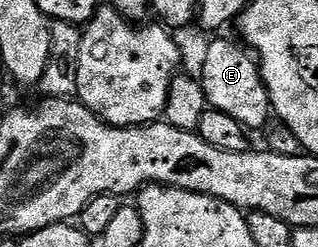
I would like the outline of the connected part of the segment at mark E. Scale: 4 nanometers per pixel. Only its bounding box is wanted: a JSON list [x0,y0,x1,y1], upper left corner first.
[199,37,271,131]

